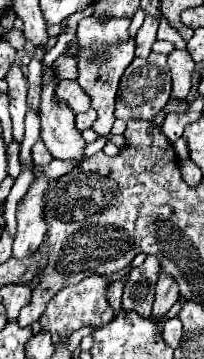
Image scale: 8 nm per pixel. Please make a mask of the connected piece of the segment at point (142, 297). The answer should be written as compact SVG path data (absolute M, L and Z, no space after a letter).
M147 256L139 268L133 268L123 290L123 308L135 310L139 316L149 318L159 272L161 266L155 256Z

